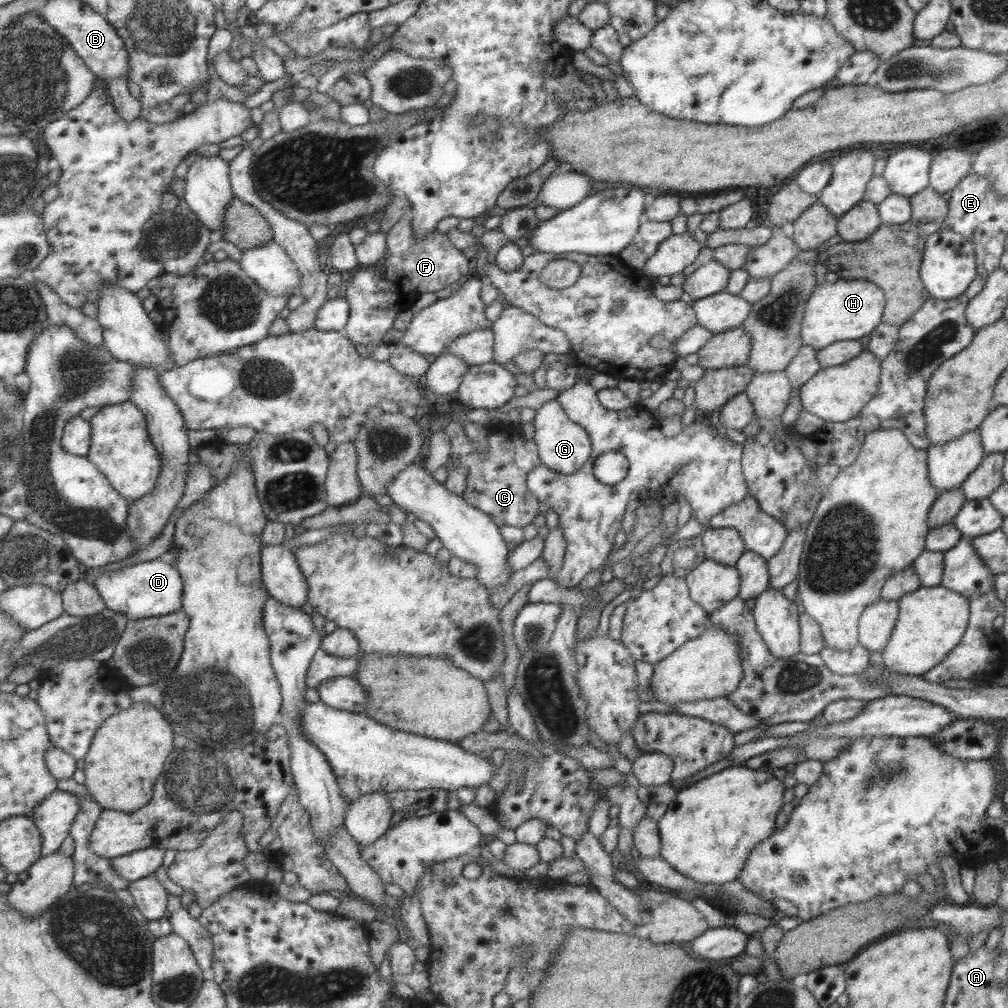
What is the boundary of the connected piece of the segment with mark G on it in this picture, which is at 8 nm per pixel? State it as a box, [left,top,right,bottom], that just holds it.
[532,399,591,474]

